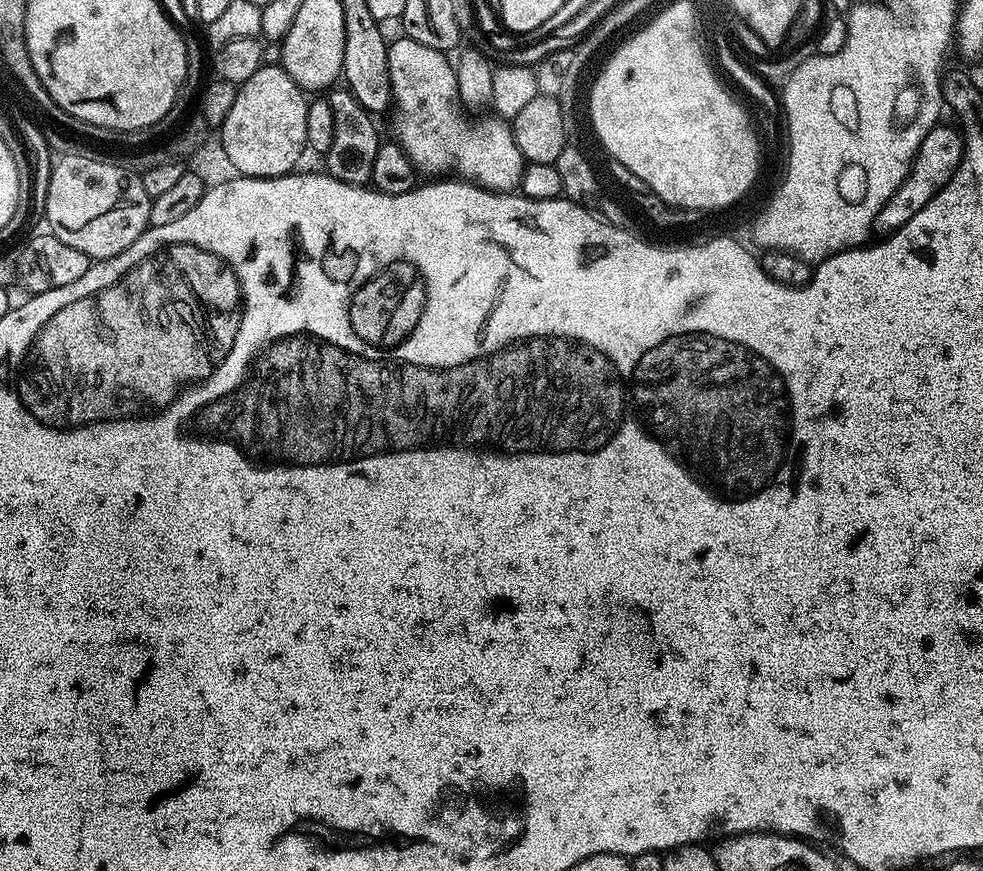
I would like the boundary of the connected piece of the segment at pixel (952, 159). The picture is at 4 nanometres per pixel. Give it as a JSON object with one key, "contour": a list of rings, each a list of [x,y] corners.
{"contour":[[[937,126],[931,128],[926,134],[926,138],[922,138],[922,146],[918,146],[907,178],[902,182],[900,189],[892,195],[890,202],[886,202],[886,206],[882,206],[882,210],[878,210],[878,218],[874,218],[872,232],[875,235],[878,234],[877,237],[887,238],[902,226],[906,226],[906,222],[910,222],[910,218],[914,218],[914,214],[918,214],[918,210],[922,210],[922,206],[926,206],[926,202],[930,202],[930,198],[937,196],[952,181],[956,167],[965,157],[961,133],[955,127],[953,128]]]}

